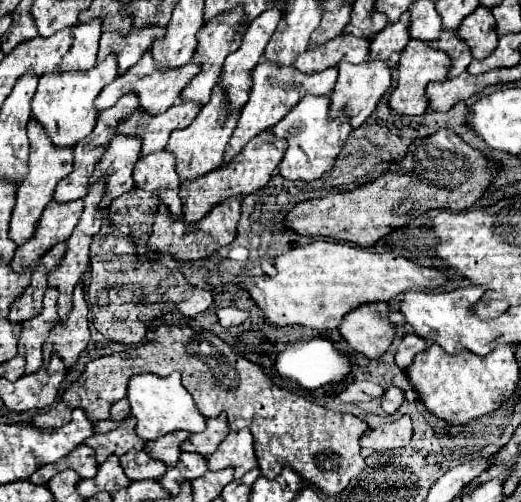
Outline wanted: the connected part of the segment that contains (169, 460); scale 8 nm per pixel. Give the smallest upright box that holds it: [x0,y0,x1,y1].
[144,431,190,467]

